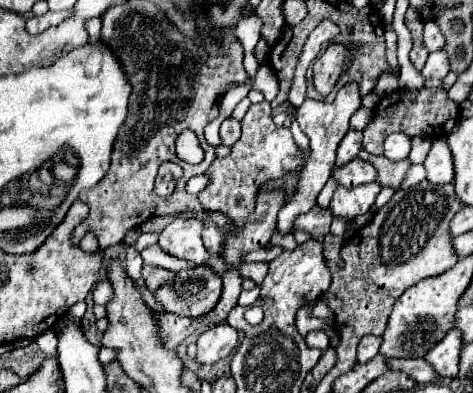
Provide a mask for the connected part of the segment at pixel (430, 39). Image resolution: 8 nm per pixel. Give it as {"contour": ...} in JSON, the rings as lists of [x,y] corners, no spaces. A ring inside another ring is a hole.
{"contour":[[[427,21],[425,23],[425,37],[423,37],[423,41],[425,41],[425,47],[427,47],[429,53],[437,51],[437,49],[443,49],[445,37],[443,37],[437,21]]]}

